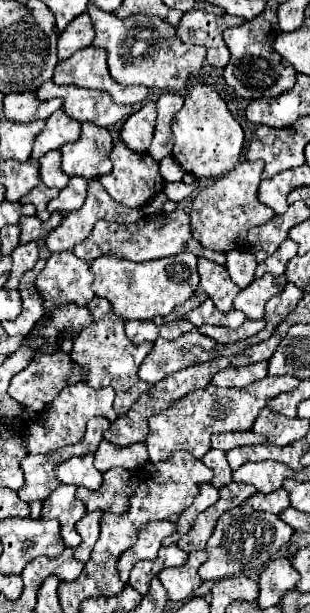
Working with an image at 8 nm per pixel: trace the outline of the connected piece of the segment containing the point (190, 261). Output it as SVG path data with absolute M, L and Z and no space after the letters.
M179 253L153 261L129 261L117 255L101 255L91 263L95 275L93 291L97 297L105 297L113 305L113 313L123 319L153 319L155 315L167 315L173 307L183 305L199 285L197 257L193 253Z

